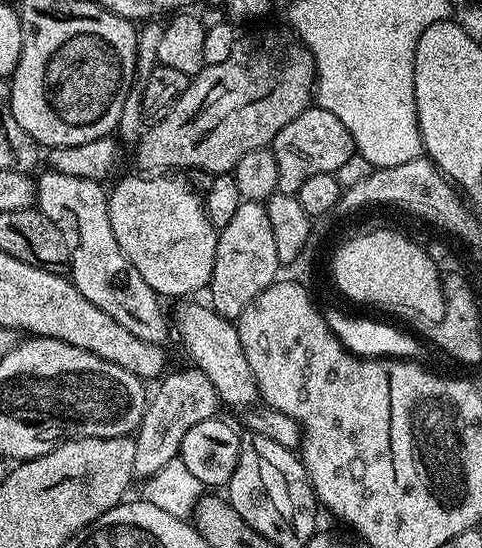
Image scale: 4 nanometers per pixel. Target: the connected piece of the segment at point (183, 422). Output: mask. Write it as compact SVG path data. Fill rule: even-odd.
M189 369L178 370L175 374L167 373L149 395L142 422L133 435L136 444L135 479L145 480L160 472L168 460L181 455L182 441L184 436L188 436L188 431L219 413L218 393L212 380L208 380L208 376L204 376L200 369Z

